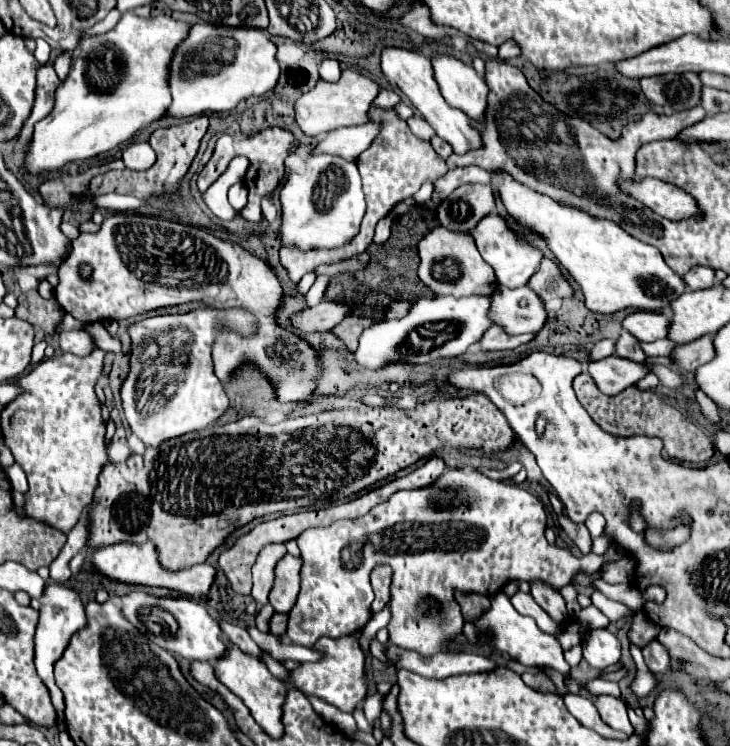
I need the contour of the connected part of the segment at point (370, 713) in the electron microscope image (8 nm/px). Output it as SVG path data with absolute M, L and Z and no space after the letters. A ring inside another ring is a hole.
M373 691L371 697L365 699L363 711L365 711L365 717L369 719L369 723L373 723L373 719L377 719L381 715L381 709L383 709L381 705L383 705L383 693L379 693L379 691Z

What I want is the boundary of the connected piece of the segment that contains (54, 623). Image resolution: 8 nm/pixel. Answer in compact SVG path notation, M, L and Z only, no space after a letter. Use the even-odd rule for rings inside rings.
M65 583L45 585L39 601L41 601L41 607L39 607L39 625L37 625L37 633L35 633L35 667L37 667L37 675L41 677L41 681L47 685L47 689L51 693L51 701L53 701L53 707L57 709L57 715L61 717L65 705L63 705L61 689L55 685L55 679L53 679L53 665L63 655L65 647L69 645L71 635L75 631L79 631L81 627L85 627L85 611L83 611L79 593L73 591L73 587L69 587Z

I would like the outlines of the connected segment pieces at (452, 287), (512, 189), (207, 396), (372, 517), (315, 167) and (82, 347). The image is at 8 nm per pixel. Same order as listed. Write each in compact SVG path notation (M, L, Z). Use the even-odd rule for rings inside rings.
M445 227L429 231L419 241L419 257L421 257L419 277L435 295L469 297L469 295L489 295L497 289L493 267L489 267L483 261L469 231L449 231Z
M507 173L497 175L501 177L501 185L497 187L499 197L509 215L529 231L545 237L553 255L581 285L589 311L599 315L613 315L623 309L657 311L685 293L687 287L683 277L665 263L657 247L637 241L611 221L589 217L575 207L565 207L547 195L539 195L511 179Z
M201 305L189 313L179 315L161 315L137 321L127 327L131 335L131 355L129 355L129 373L121 385L121 401L125 417L145 445L159 447L163 439L181 437L191 431L201 431L217 423L217 419L227 411L229 397L213 373L211 347L219 331L233 331L241 337L253 337L257 333L257 317L247 309L213 309Z
M451 469L449 473L441 475L439 481L435 481L433 485L429 487L423 487L423 489L411 489L411 491L397 491L391 495L389 501L373 507L365 517L359 517L359 519L353 519L353 521L337 521L329 527L319 527L319 529L307 529L299 535L297 539L299 543L299 549L301 549L301 557L303 557L303 569L301 569L301 593L297 597L297 603L295 607L291 609L289 613L289 627L287 627L287 637L297 643L297 645L305 645L305 647L311 647L315 639L319 637L343 637L343 635L353 635L355 631L361 631L367 621L371 619L371 601L373 601L373 589L371 589L371 583L369 583L369 575L373 571L375 565L389 565L393 569L393 583L391 583L391 623L389 623L389 643L393 645L399 645L399 647L405 647L405 649L413 649L417 653L421 653L423 657L431 657L435 653L459 653L461 651L461 645L455 643L455 639L463 633L464 619L461 612L460 605L457 605L455 601L455 591L463 591L463 593L481 593L481 595L495 595L499 593L505 583L509 583L511 579L525 579L525 581L533 581L533 579L543 579L545 583L553 585L555 589L561 589L563 585L569 585L573 581L575 575L579 573L585 573L585 575L591 575L595 571L599 571L599 567L605 563L605 561L611 561L611 559L621 559L623 555L617 551L615 545L611 545L609 553L607 555L595 555L595 553L589 553L589 555L581 555L581 557L575 557L569 549L565 547L559 547L559 545L551 545L547 539L545 539L545 509L543 509L543 503L529 491L517 487L517 485L509 485L509 483L503 483L503 481L493 481L493 479L487 479L485 475L479 475L475 469L473 471L463 471L463 469ZM423 595L433 595L439 599L441 603L441 611L439 611L439 617L435 617L435 613L423 613L419 615L417 611L417 601L423 597Z
M317 153L307 159L307 165L301 173L291 173L281 187L281 205L283 205L283 225L279 229L283 245L297 245L299 249L307 251L313 247L341 247L351 241L361 225L365 215L365 199L361 191L361 175L353 161L347 161L339 155ZM319 183L339 183L343 187L335 193L329 207L317 207L313 199L313 191Z
M81 329L81 331L69 331L69 333L61 333L59 335L59 347L65 353L73 353L73 355L89 355L93 351L93 341L91 335Z

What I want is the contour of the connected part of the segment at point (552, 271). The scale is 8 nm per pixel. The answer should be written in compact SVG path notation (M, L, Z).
M543 259L537 273L531 277L529 287L537 291L543 301L551 301L555 297L573 297L573 287L563 277L559 265L553 259Z

